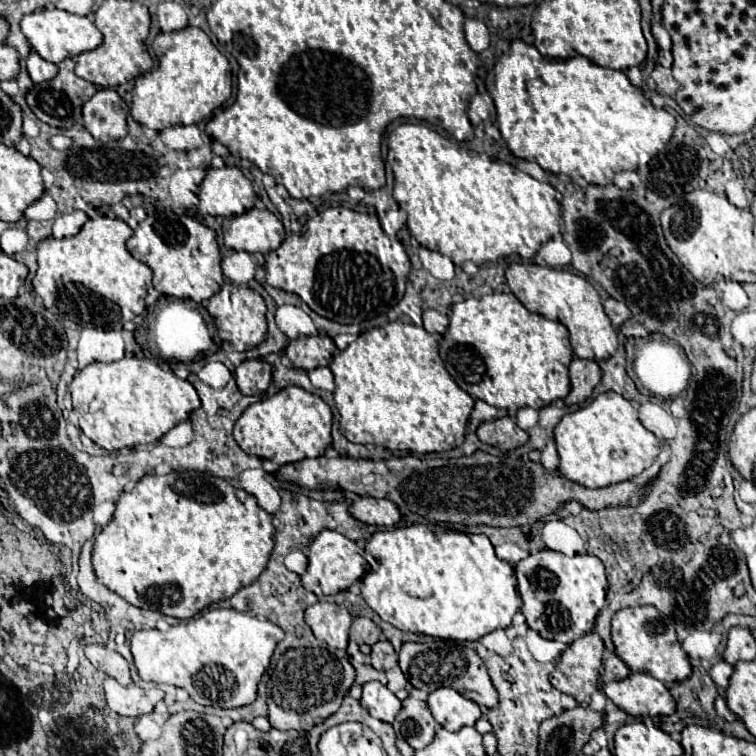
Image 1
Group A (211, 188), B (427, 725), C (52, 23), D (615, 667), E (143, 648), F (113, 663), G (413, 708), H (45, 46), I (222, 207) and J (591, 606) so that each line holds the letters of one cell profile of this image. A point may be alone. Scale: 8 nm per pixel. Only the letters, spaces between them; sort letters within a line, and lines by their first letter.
A I
B G
C H
D
E
F
J

